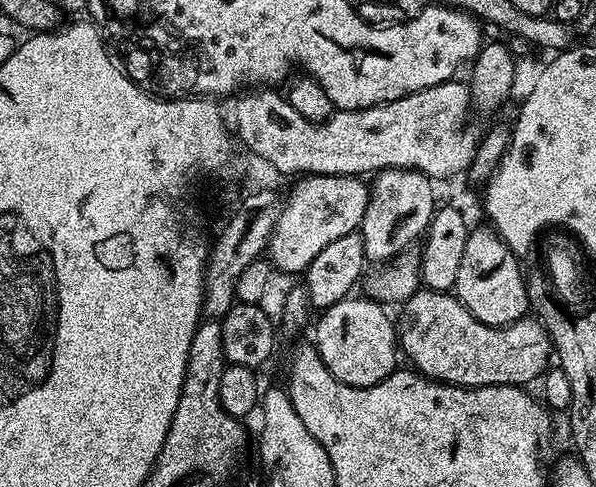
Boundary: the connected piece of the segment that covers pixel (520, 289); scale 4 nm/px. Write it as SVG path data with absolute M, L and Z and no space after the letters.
M484 226L478 231L476 228L469 232L463 259L459 261L455 294L458 301L479 321L492 327L506 327L517 319L526 318L529 311L523 267L517 264L520 263L518 256L510 251L492 226Z

